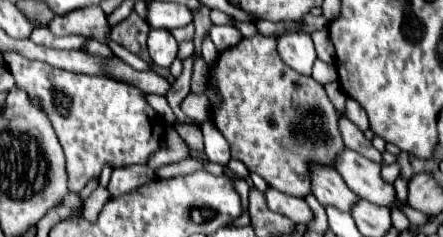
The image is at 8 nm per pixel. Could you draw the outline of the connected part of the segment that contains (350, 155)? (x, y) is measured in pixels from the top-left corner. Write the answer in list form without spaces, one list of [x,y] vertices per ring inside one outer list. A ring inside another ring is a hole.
[[[343,150],[341,158],[335,164],[337,172],[343,176],[345,184],[363,200],[371,204],[385,206],[389,210],[401,208],[401,202],[395,194],[393,184],[381,178],[381,166],[359,156],[353,150]]]

